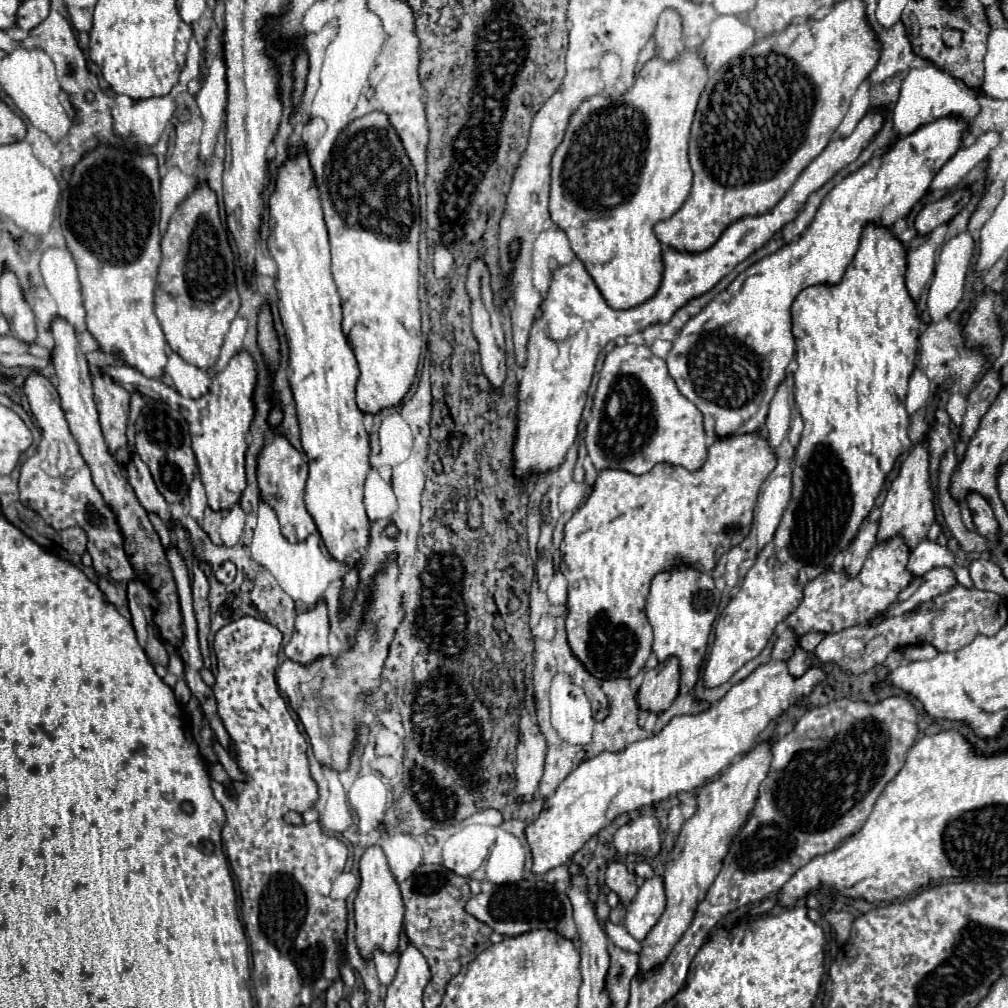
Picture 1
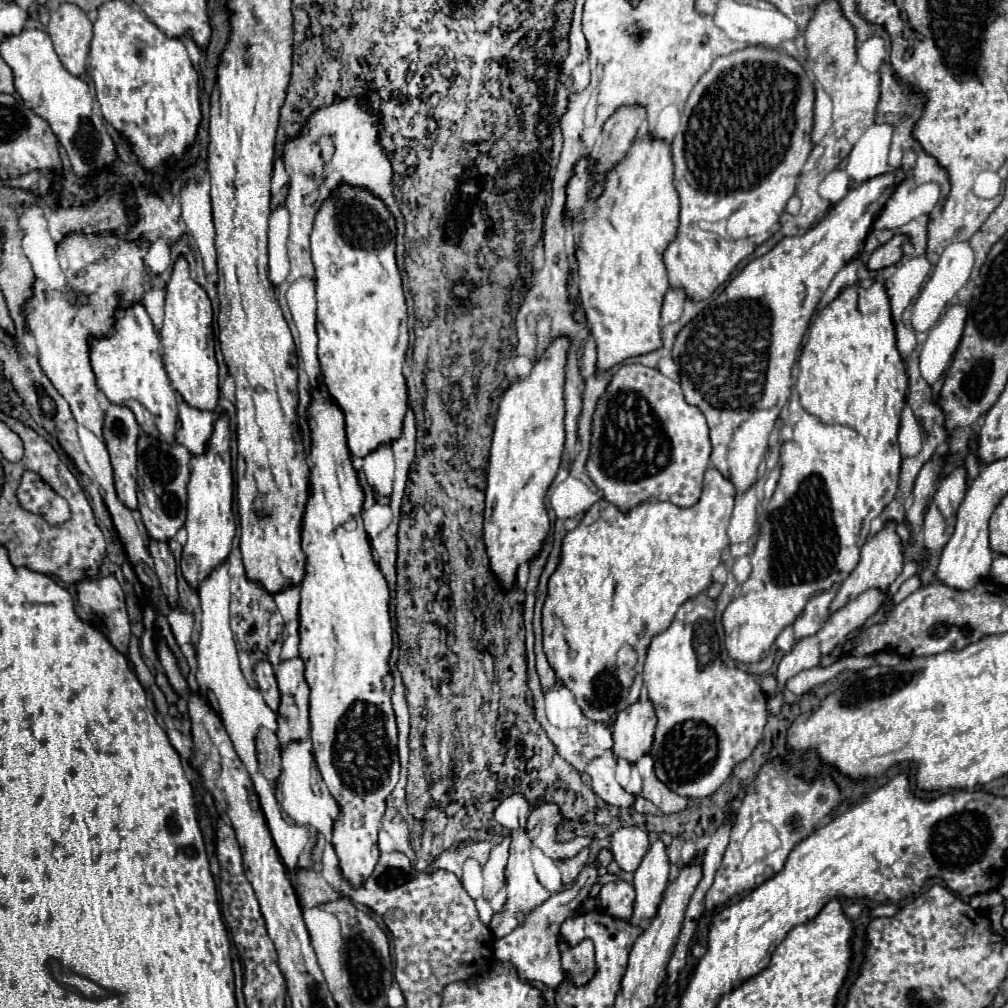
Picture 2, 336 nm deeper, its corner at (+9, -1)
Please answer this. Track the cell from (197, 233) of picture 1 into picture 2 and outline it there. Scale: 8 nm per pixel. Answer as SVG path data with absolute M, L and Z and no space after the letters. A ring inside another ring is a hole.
M183 257L177 259L165 291L165 323L161 329L161 357L165 363L165 371L173 389L189 407L213 411L219 401L219 385L211 301L207 293L191 279L187 261Z

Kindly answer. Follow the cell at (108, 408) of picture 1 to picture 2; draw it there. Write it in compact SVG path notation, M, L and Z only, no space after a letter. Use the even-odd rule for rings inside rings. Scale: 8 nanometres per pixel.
M109 405L105 413L105 423L103 423L103 437L107 451L111 455L111 465L115 471L115 489L119 501L129 507L137 509L137 439L139 439L139 425L135 421L135 415L127 407L119 405Z

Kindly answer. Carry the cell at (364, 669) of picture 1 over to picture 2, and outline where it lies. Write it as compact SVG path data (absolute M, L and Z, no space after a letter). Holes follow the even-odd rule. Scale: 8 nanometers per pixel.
M259 661L255 665L255 677L257 677L257 683L259 683L259 691L263 693L263 699L267 699L267 705L273 711L277 711L277 707L279 707L279 689L277 689L277 679L275 679L271 663Z

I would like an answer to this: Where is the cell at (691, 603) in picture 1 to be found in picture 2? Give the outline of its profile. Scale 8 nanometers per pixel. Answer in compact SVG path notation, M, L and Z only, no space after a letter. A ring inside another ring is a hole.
M705 593L681 605L673 623L655 635L645 661L645 687L655 707L657 729L651 749L657 779L683 797L709 797L731 775L733 767L745 761L757 747L767 723L767 697L753 675L727 667L721 661L721 641L715 631L715 601Z

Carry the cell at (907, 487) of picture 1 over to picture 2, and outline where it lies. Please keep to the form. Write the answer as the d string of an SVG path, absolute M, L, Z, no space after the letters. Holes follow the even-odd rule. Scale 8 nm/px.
M887 523L883 531L879 531L875 537L867 539L867 543L861 547L861 561L855 567L855 571L841 583L833 603L831 603L831 613L835 613L839 607L845 607L847 601L859 597L863 591L871 587L879 587L879 591L885 591L901 573L903 569L903 541L895 533L895 523Z

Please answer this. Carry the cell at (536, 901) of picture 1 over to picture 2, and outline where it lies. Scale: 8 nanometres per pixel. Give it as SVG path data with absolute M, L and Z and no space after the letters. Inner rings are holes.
M585 939L577 947L569 947L563 941L559 943L563 971L569 973L575 985L585 985L595 975L595 953L593 943Z

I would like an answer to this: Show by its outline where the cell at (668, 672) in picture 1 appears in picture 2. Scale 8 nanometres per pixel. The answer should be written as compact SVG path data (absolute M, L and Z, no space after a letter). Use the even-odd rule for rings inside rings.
M637 701L635 705L621 711L611 727L613 731L613 753L629 763L635 763L651 751L655 733L655 711L651 701Z

